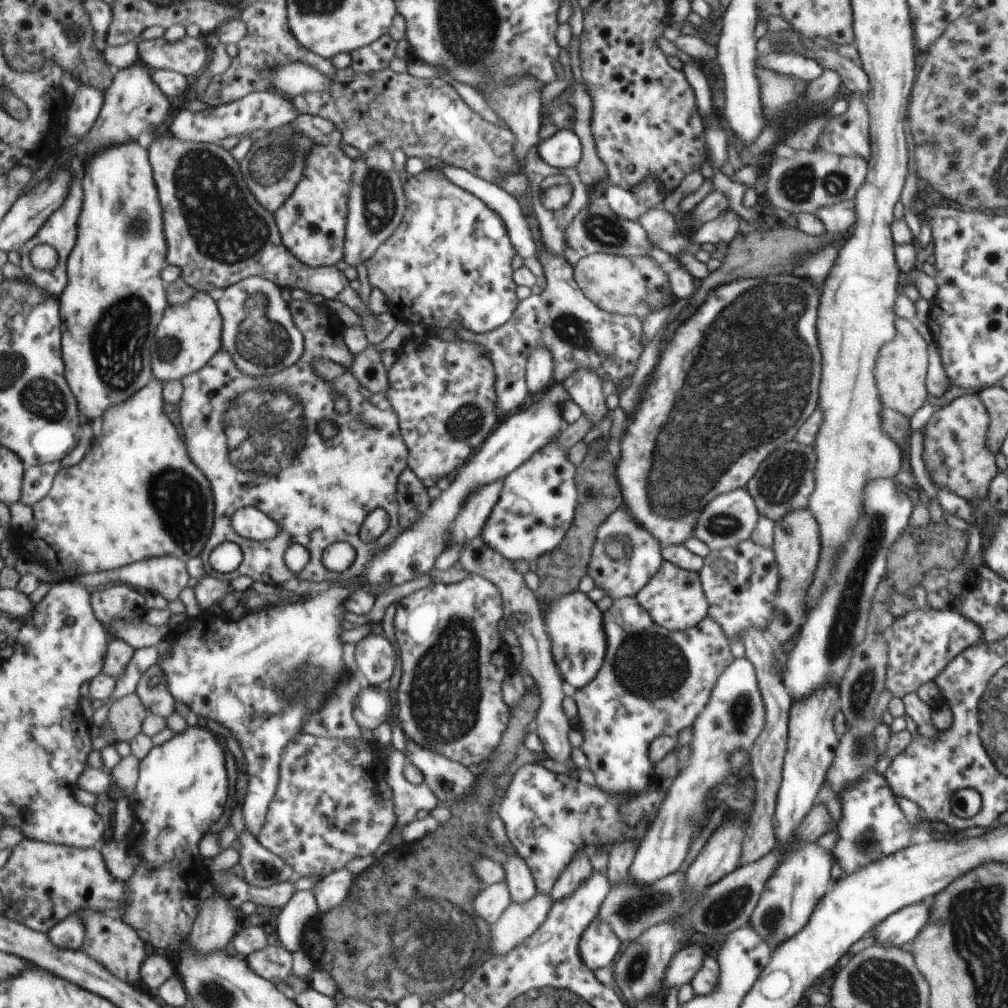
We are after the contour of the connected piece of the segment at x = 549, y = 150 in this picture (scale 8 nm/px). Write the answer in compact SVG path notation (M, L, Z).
M570 129L556 131L550 138L542 140L542 146L538 148L546 164L562 170L574 168L578 164L584 145L580 136Z

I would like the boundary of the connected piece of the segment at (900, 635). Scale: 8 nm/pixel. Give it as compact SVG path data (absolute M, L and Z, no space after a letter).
M929 607L928 610L912 610L902 618L895 618L888 634L888 668L886 669L885 688L898 698L906 694L916 693L918 688L926 682L932 682L942 670L949 666L949 662L961 654L969 646L982 642L982 628L974 624L955 611L937 610Z

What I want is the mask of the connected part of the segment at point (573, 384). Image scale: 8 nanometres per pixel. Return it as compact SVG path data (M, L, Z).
M588 368L576 370L570 378L564 380L563 386L569 391L571 399L581 408L591 428L608 415L610 410L606 406L603 382L594 370Z

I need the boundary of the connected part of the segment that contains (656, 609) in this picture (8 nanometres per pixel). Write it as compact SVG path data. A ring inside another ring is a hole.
M663 560L660 570L646 583L646 586L635 596L646 611L653 617L658 626L670 632L692 628L709 616L709 599L702 590L702 583L697 572L674 566Z

